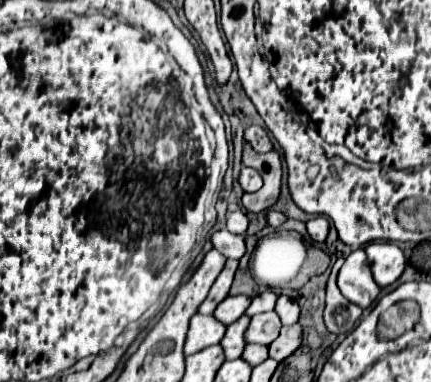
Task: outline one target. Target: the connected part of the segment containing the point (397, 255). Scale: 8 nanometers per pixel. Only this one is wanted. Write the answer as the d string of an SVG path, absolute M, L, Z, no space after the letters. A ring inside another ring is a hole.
M371 243L365 247L375 281L381 287L395 283L407 265L405 253L395 243Z

